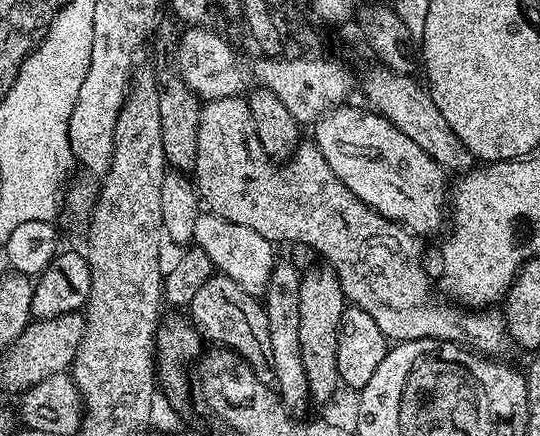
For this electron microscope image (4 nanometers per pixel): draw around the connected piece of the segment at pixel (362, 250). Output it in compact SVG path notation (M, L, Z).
M245 97L221 98L220 100L212 100L206 102L200 112L200 136L198 137L198 155L196 156L196 164L192 171L193 181L196 183L196 189L200 195L201 201L208 205L209 213L219 214L224 220L228 220L232 224L244 224L244 228L252 228L252 232L260 232L260 236L264 236L269 242L275 244L293 244L303 242L310 245L314 249L314 253L321 256L325 261L333 267L338 274L338 279L342 285L342 290L346 293L347 303L364 308L364 312L368 312L372 316L372 320L376 320L380 332L384 332L384 336L394 344L407 342L408 340L420 340L421 338L436 338L445 342L456 342L460 346L476 350L480 354L487 356L502 356L506 349L511 349L512 343L510 333L506 327L506 315L498 308L470 308L466 309L457 304L451 304L449 301L437 302L434 299L434 290L430 287L430 278L426 275L426 270L422 267L422 242L421 237L415 236L411 231L407 230L401 222L393 222L392 219L386 218L382 214L376 213L368 204L364 203L355 195L341 180L336 176L336 172L332 172L332 168L328 168L328 160L324 160L324 156L319 152L318 147L313 144L299 145L298 149L281 163L282 166L277 170L275 159L264 152L264 148L260 144L260 136L256 136L256 124L252 120L252 112L250 111L249 101Z

